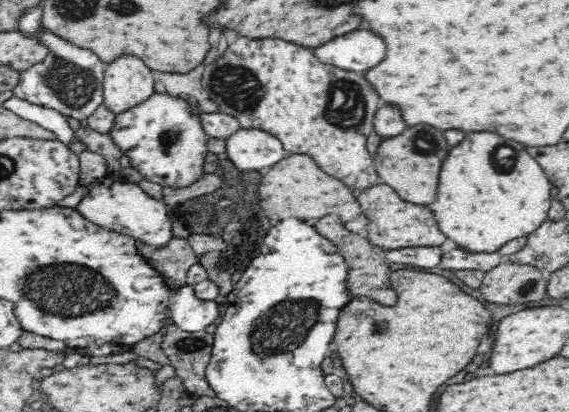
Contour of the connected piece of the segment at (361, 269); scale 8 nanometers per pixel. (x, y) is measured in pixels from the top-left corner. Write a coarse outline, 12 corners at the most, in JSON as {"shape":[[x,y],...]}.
{"shape":[[336,214],[314,225],[348,266],[351,297],[392,307],[391,270]]}

